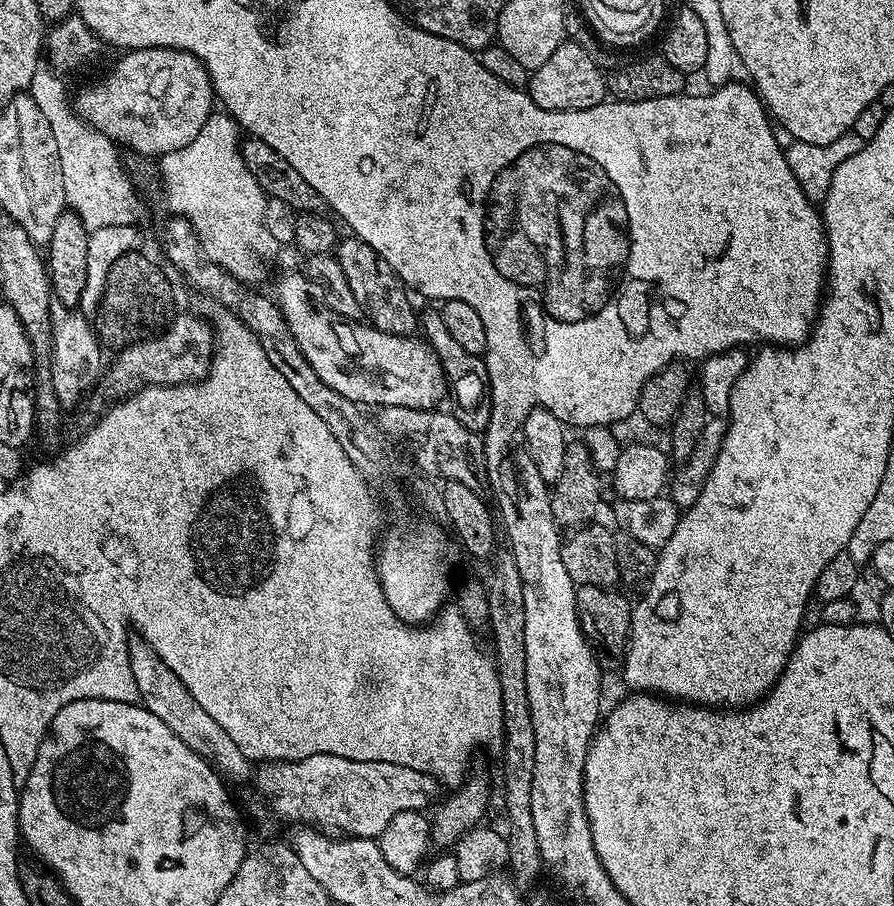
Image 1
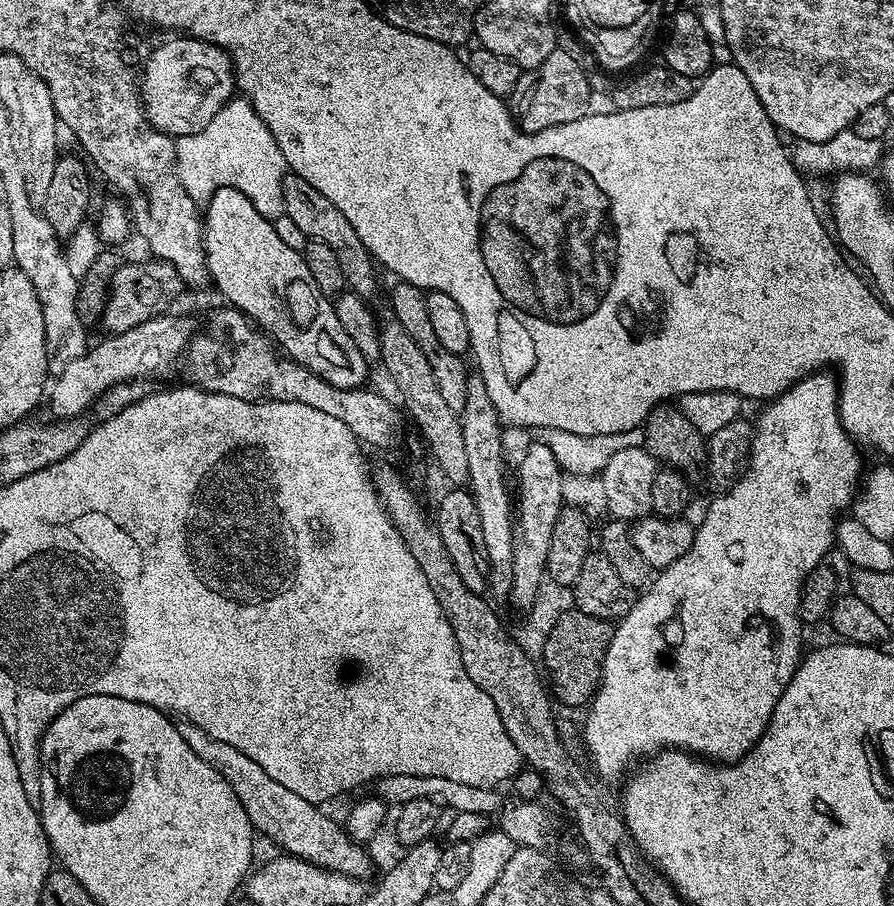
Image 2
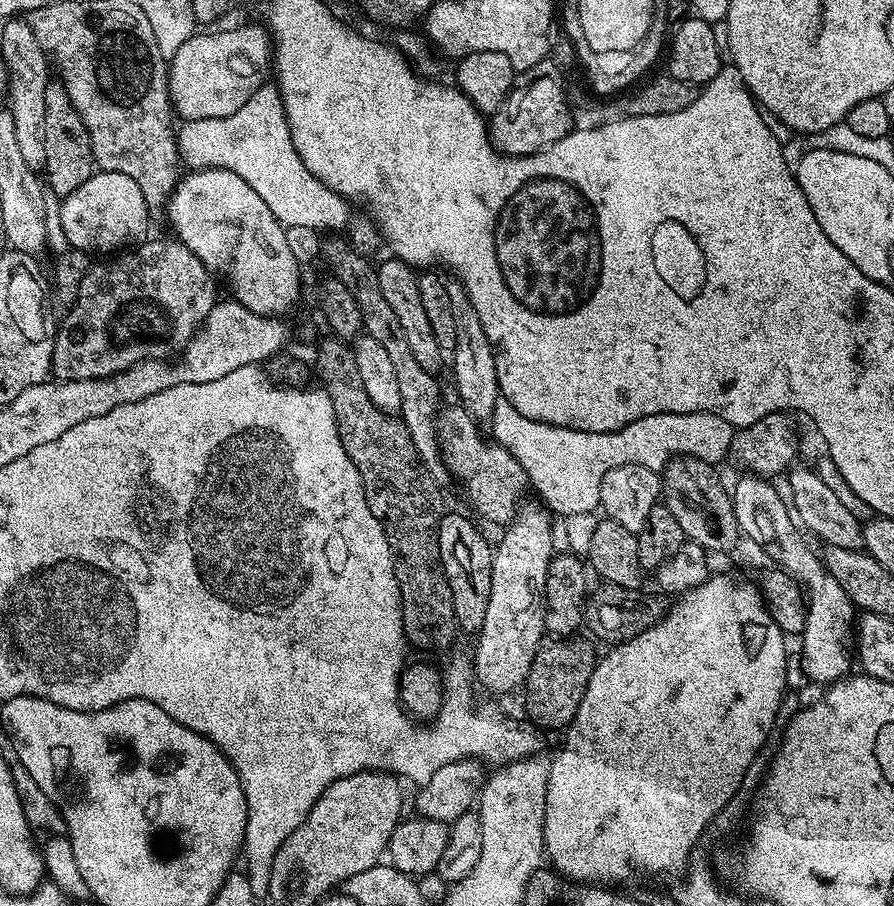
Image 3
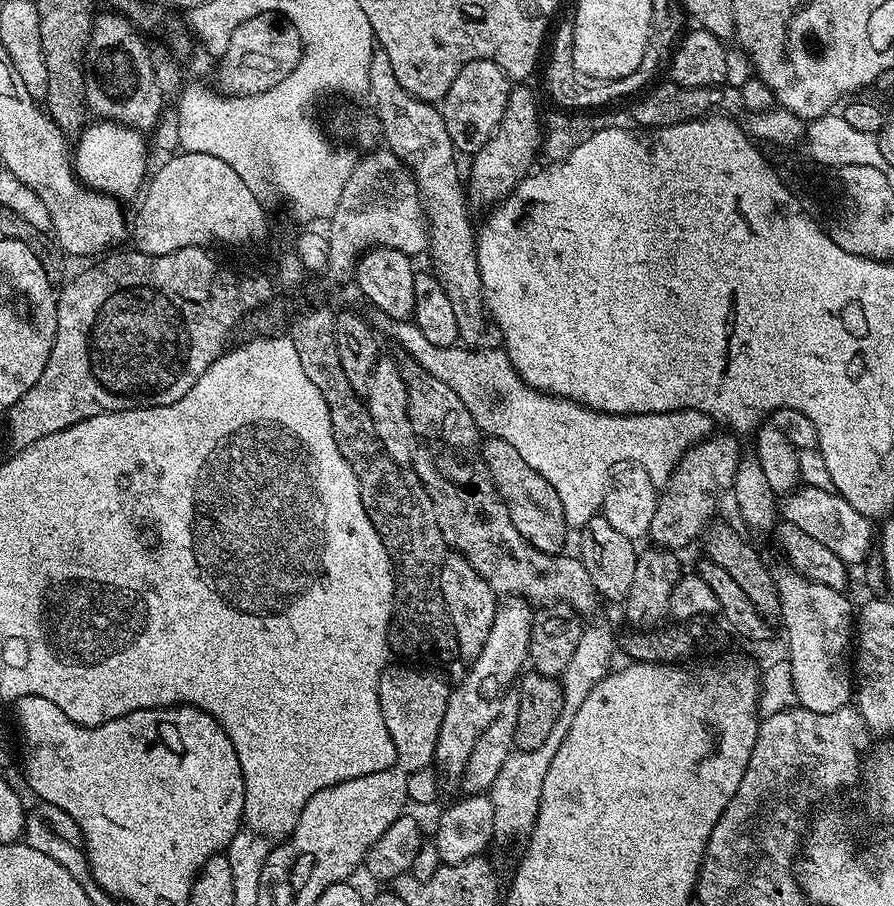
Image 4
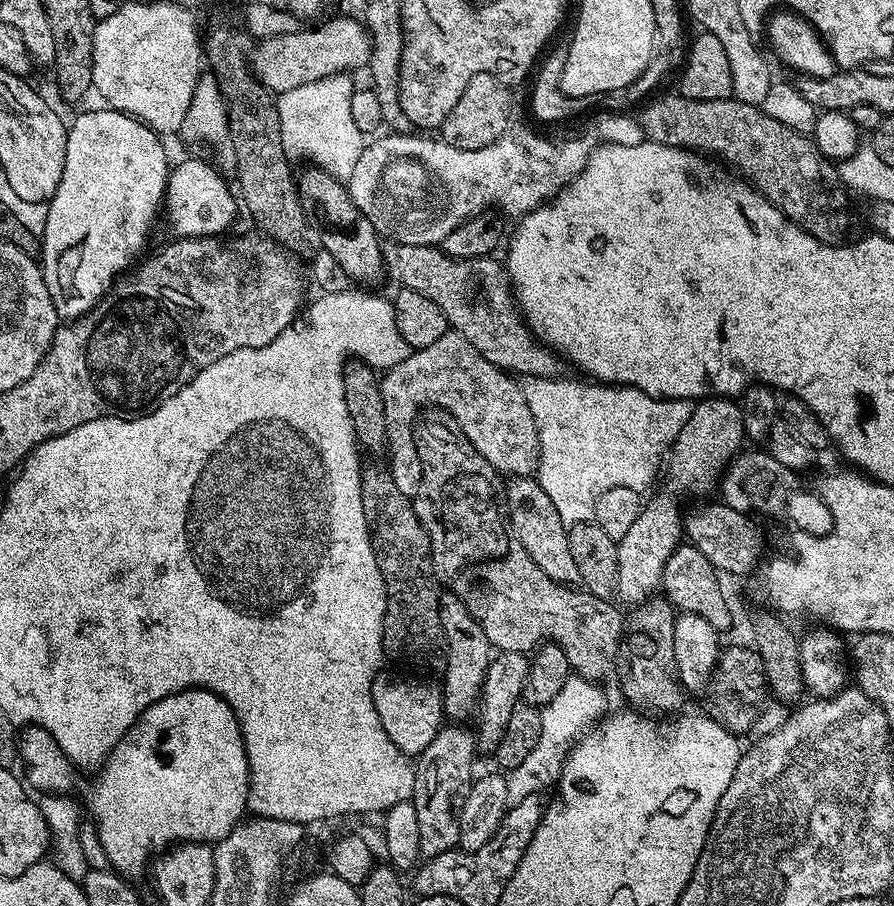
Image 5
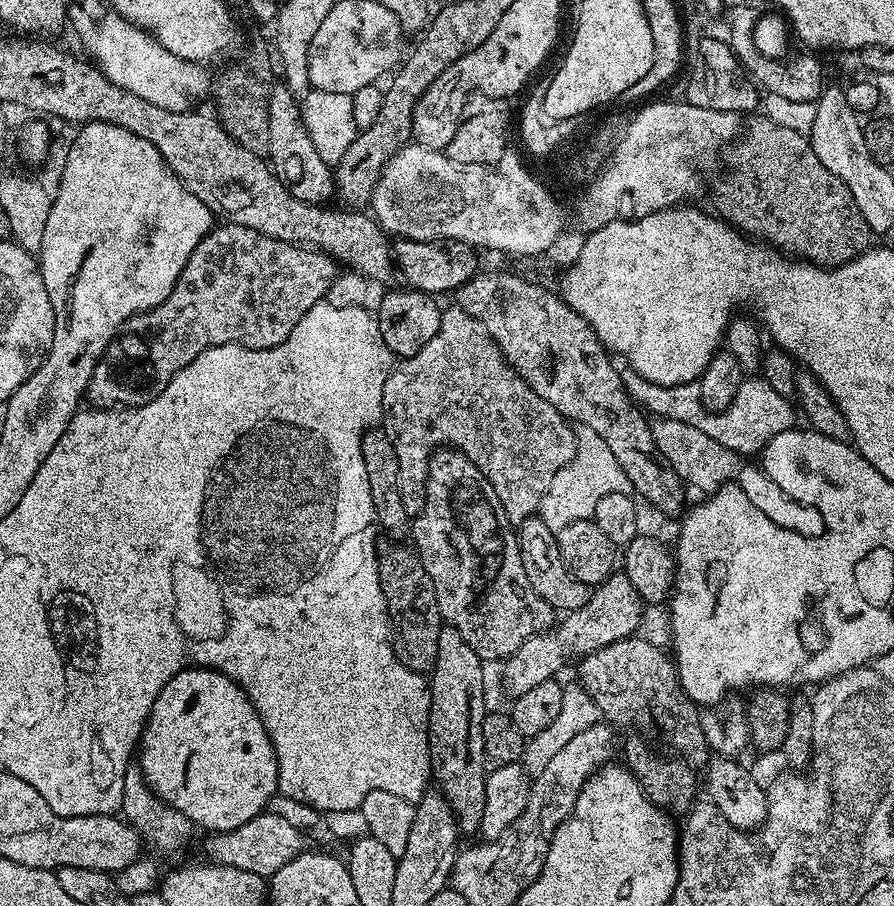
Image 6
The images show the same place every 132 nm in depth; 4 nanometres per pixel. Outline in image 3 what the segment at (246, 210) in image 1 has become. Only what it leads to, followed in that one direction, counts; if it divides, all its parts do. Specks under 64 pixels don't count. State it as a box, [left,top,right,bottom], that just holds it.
[176,83,349,229]

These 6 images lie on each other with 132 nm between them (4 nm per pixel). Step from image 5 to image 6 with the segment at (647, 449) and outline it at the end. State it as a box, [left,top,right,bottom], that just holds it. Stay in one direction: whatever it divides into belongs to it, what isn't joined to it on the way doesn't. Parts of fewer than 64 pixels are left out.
[539,367,798,534]

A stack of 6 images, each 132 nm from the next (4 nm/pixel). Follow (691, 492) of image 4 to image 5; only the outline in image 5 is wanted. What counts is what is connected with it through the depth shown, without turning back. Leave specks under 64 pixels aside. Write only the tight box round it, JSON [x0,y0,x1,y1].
[616,395,745,606]

